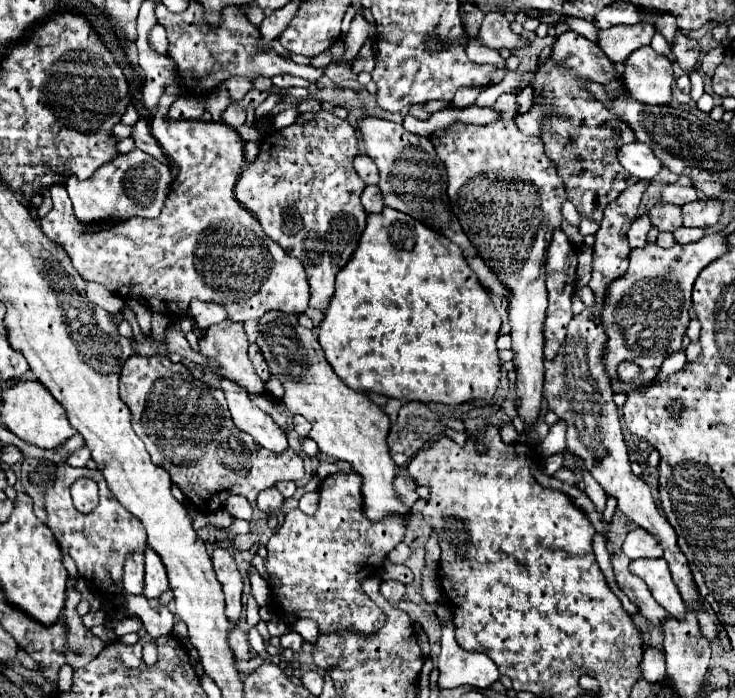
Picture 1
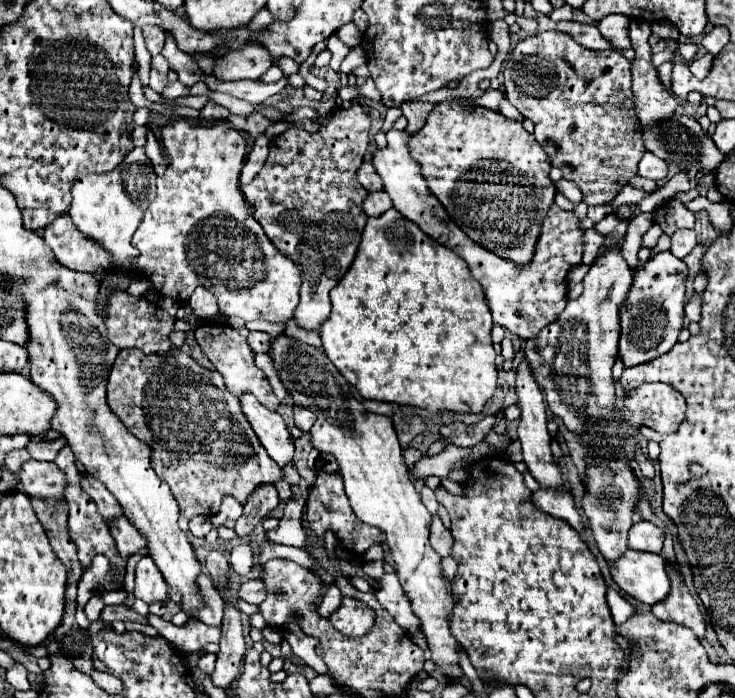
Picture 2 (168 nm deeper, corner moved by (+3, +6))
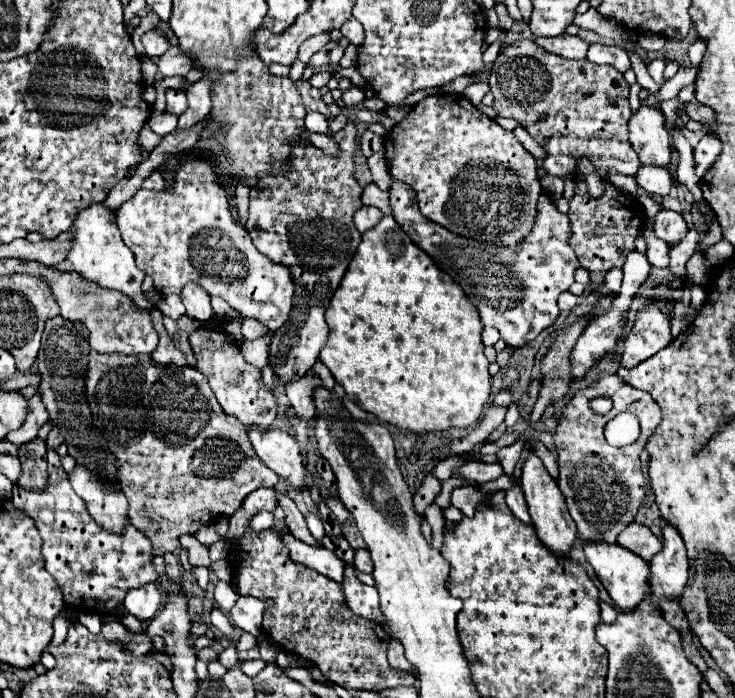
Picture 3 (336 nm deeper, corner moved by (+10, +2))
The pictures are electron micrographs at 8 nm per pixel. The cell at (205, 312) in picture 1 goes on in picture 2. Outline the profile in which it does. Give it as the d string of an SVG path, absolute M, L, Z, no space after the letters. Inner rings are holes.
M198 286L194 290L194 294L188 300L190 308L194 310L194 314L198 318L212 318L218 314L218 304L216 304L216 296L212 296L212 292L204 290L202 286Z

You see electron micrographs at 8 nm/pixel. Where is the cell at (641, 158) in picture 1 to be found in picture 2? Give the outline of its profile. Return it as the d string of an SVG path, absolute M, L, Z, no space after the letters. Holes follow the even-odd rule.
M646 152L638 164L638 176L644 176L644 178L650 178L650 180L664 180L668 174L668 164L654 156L652 152Z

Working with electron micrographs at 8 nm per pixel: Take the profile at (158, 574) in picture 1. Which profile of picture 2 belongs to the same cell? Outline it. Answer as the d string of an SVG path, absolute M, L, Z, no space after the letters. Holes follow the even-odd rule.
M150 556L142 558L136 566L134 596L144 600L146 604L166 602L168 598L168 584L164 582L164 576L160 576L156 564L152 564Z

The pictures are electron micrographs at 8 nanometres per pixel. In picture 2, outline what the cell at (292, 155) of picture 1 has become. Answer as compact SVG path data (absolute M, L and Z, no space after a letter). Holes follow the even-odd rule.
M352 102L348 110L334 110L330 118L324 122L324 126L314 134L308 134L302 128L290 128L270 142L270 154L264 168L250 184L242 186L244 198L252 206L252 214L264 228L270 242L278 248L280 254L288 256L300 268L302 288L294 320L304 330L320 332L324 320L330 318L328 292L342 280L360 244L360 236L366 224L362 202L368 196L368 192L358 182L356 172L364 162L364 154L368 148L368 130L370 116L358 102Z

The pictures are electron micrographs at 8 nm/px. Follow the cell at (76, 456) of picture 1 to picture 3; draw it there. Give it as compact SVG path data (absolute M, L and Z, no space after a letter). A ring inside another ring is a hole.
M55 450L47 452L49 482L45 490L23 490L13 484L11 502L27 512L43 538L43 558L47 572L57 580L65 604L75 608L93 606L93 602L115 600L123 602L129 588L147 582L157 582L157 572L151 566L151 544L137 528L125 528L121 536L103 530L89 516L85 502L73 492L69 476L61 468L61 458Z

